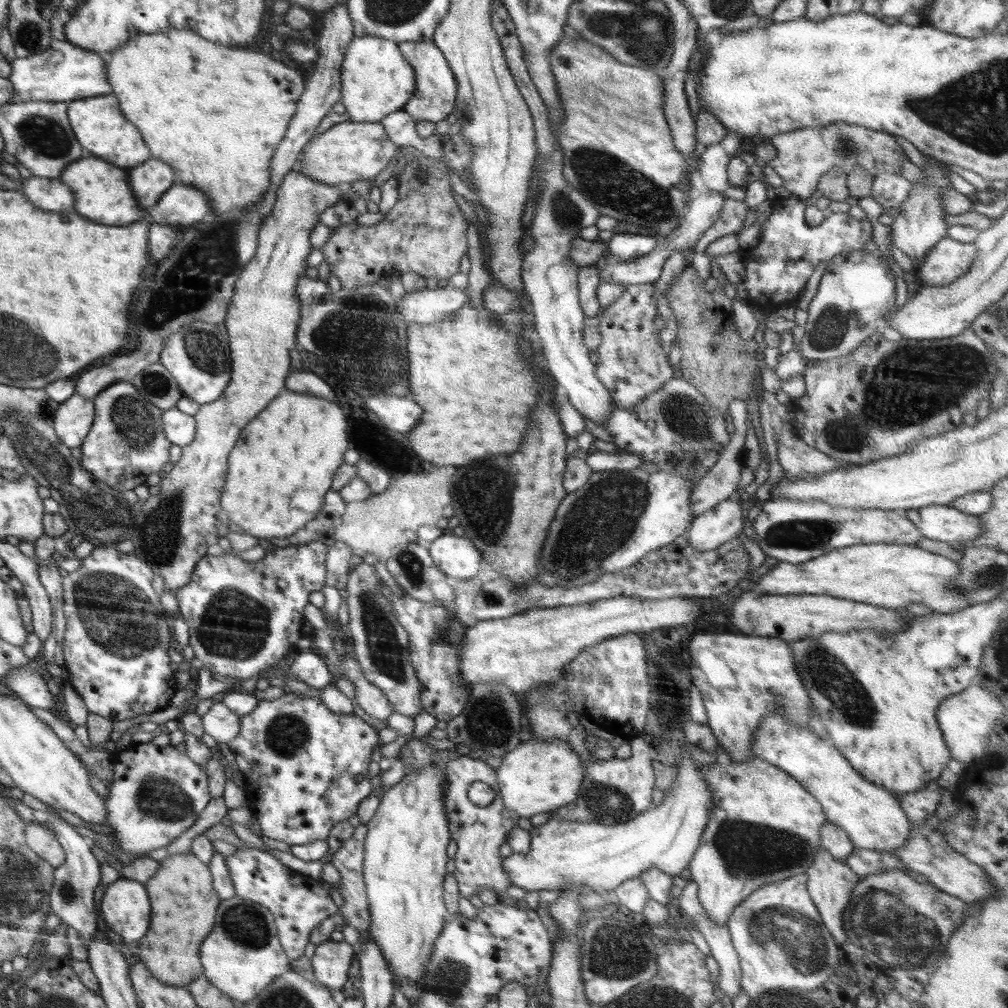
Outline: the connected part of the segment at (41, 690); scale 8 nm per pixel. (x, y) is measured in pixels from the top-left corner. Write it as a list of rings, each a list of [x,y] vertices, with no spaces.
[[[18,667],[5,678],[2,683],[8,687],[22,701],[30,703],[30,706],[54,709],[54,696],[49,692],[46,681],[43,680],[32,668]]]

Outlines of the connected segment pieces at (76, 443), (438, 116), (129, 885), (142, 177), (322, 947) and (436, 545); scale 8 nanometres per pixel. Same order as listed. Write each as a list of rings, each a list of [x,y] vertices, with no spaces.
[[[74,393],[68,400],[59,403],[51,423],[60,442],[68,448],[80,448],[94,422],[95,402]]]
[[[433,40],[399,42],[398,48],[400,48],[402,56],[406,58],[406,62],[410,62],[410,66],[414,68],[414,76],[416,76],[415,92],[402,109],[406,110],[417,122],[434,122],[436,124],[436,122],[446,119],[456,106],[458,84],[454,80],[454,74],[442,51]]]
[[[119,878],[105,890],[101,916],[109,930],[133,948],[150,928],[152,909],[145,885]]]
[[[154,157],[134,167],[130,170],[130,174],[137,202],[142,208],[148,210],[156,205],[162,194],[176,183],[174,168]]]
[[[331,939],[316,945],[310,958],[316,982],[342,990],[355,953],[355,947],[346,941],[337,942]]]
[[[444,531],[427,545],[434,564],[444,574],[458,580],[476,578],[483,556],[470,538]]]

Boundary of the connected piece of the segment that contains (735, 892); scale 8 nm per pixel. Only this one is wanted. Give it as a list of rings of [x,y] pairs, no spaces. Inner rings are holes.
[[[760,758],[738,763],[718,761],[700,766],[698,774],[710,790],[714,790],[714,802],[706,829],[702,831],[700,846],[688,863],[686,876],[698,883],[698,899],[708,917],[722,925],[728,922],[732,911],[762,885],[806,874],[814,855],[818,853],[818,847],[822,846],[820,832],[826,823],[826,816],[820,802],[800,782]]]

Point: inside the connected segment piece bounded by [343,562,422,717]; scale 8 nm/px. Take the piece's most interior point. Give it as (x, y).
(382, 647)

